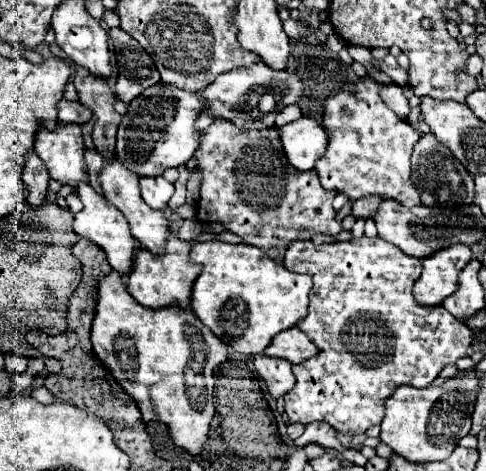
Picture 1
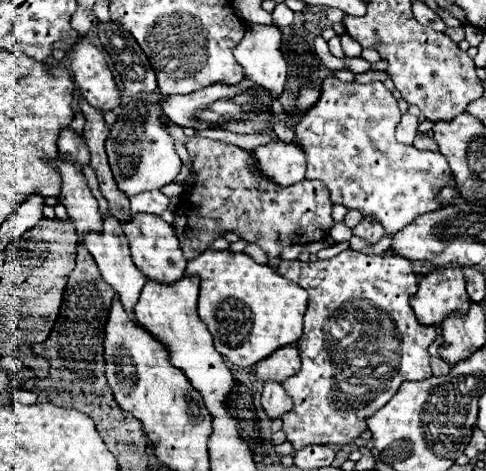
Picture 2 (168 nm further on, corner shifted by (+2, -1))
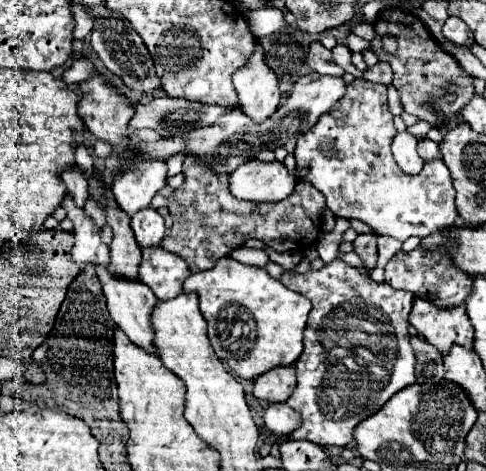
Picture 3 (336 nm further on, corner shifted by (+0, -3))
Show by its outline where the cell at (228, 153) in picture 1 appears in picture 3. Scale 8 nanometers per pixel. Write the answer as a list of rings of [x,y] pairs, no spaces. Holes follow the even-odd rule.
[[[186,155],[184,185],[168,199],[168,209],[174,219],[172,231],[164,237],[162,247],[180,255],[190,271],[202,271],[212,267],[220,257],[226,257],[232,249],[242,247],[248,237],[264,241],[274,251],[304,253],[314,247],[322,233],[322,213],[326,209],[324,195],[308,181],[298,181],[290,197],[276,203],[242,201],[230,193],[230,175],[214,173],[198,155]]]

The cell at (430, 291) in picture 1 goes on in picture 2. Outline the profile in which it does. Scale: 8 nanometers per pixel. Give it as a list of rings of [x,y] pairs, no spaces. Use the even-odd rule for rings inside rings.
[[[440,267],[426,275],[418,283],[416,295],[412,295],[412,309],[420,325],[442,325],[444,317],[452,313],[468,313],[470,299],[464,289],[464,277],[460,267]]]

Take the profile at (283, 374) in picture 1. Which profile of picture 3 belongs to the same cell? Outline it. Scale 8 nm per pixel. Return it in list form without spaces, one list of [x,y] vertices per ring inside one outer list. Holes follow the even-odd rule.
[[[270,403],[264,413],[264,425],[272,433],[286,437],[290,431],[300,427],[300,415],[286,403]]]

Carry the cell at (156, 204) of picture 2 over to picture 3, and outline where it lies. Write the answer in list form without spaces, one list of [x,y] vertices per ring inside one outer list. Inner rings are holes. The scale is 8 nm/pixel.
[[[152,205],[142,211],[136,211],[132,215],[130,223],[132,223],[132,231],[134,231],[140,247],[160,245],[166,227],[164,227],[164,217]]]

